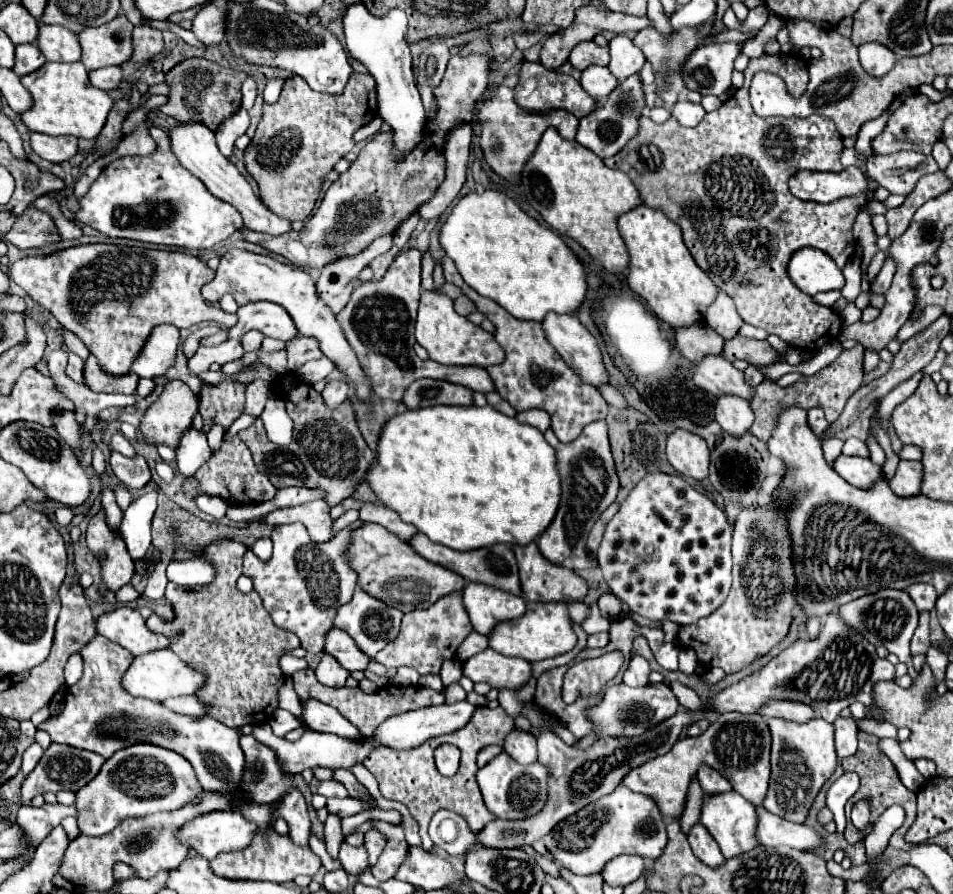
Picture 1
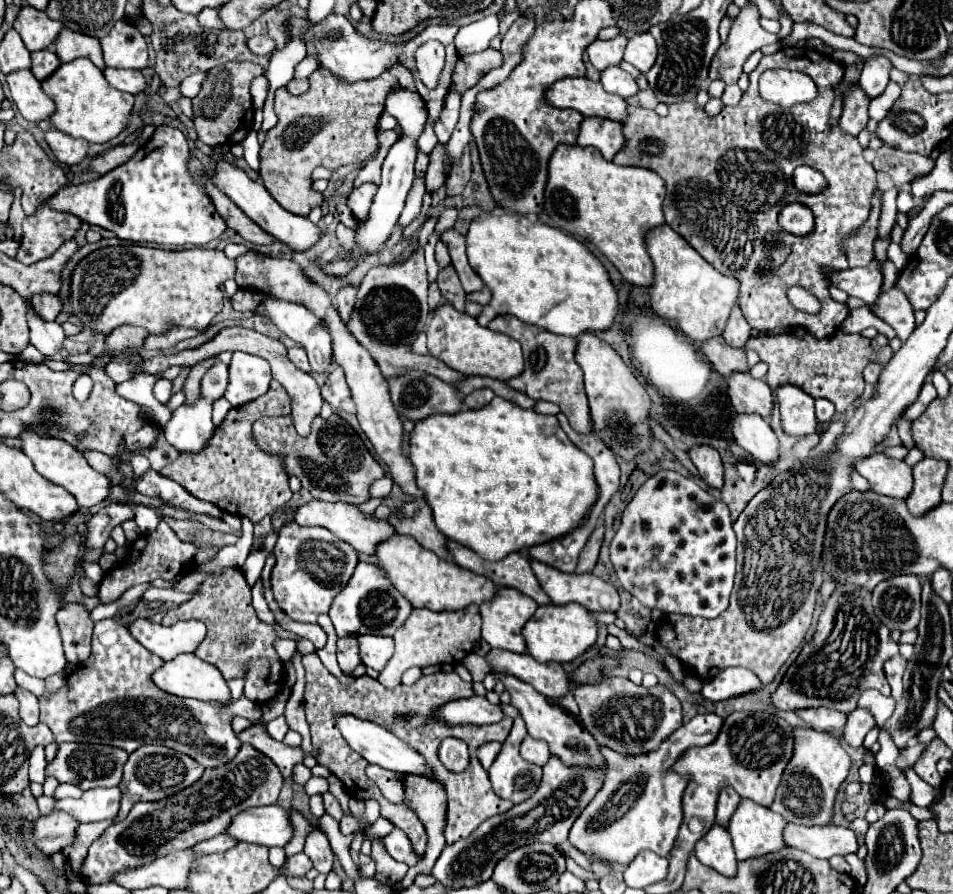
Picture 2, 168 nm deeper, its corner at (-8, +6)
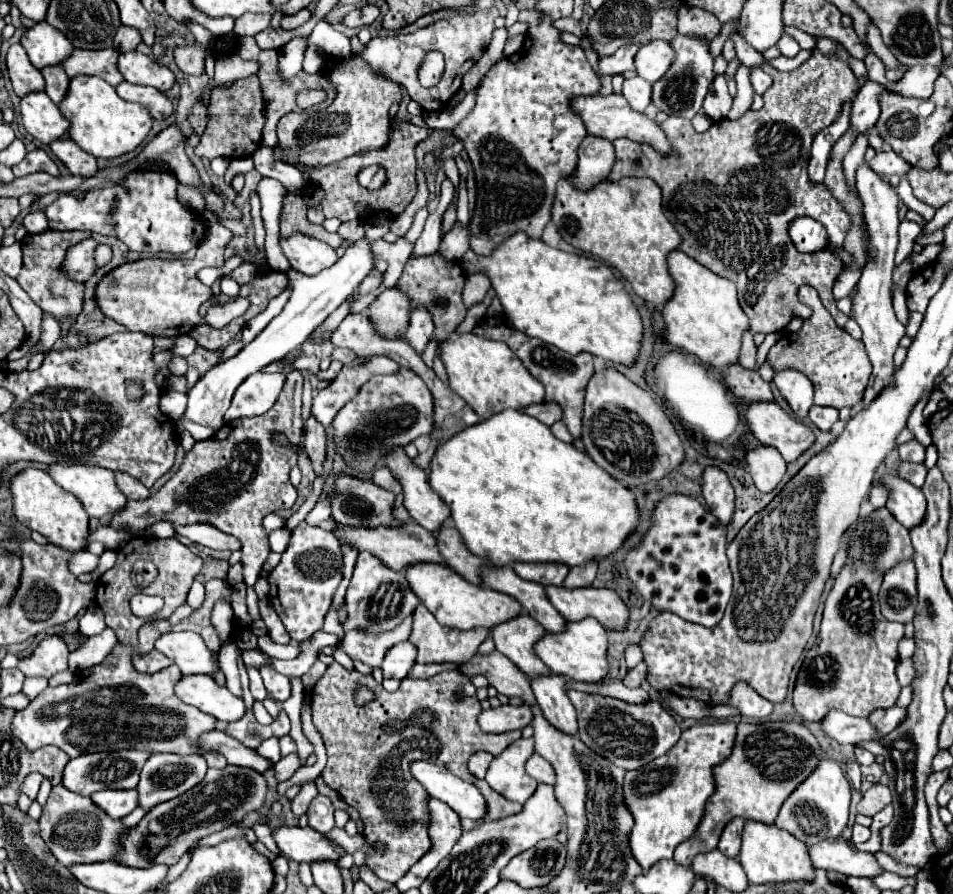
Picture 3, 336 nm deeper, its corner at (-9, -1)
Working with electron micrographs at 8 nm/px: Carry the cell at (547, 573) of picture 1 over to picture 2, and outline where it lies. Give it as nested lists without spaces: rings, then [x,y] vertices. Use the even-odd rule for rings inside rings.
[[[531,561],[531,569],[549,595],[551,603],[565,605],[565,603],[579,603],[589,611],[617,611],[619,609],[619,595],[615,587],[605,583],[603,579],[591,573],[563,573],[555,567],[545,563]]]

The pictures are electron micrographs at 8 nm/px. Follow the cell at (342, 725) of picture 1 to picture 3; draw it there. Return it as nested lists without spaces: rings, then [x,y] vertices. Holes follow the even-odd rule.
[[[414,762],[412,774],[432,798],[446,802],[460,818],[480,820],[486,816],[486,800],[480,790],[474,784],[450,774],[444,766]]]

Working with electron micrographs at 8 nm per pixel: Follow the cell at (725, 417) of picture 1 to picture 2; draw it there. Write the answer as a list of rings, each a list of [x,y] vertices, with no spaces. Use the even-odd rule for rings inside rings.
[[[735,415],[733,437],[757,463],[775,463],[779,441],[761,415]]]

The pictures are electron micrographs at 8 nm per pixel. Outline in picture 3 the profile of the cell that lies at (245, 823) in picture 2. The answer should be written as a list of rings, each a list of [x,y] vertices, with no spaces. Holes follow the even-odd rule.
[[[280,826],[272,832],[272,838],[276,840],[282,854],[286,854],[294,862],[338,862],[342,858],[342,854],[332,846],[332,842],[324,834],[318,834],[308,826]]]

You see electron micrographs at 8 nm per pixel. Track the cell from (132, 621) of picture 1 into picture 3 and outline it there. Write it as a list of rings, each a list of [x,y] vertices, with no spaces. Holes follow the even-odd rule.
[[[166,632],[156,640],[156,650],[178,664],[182,674],[214,676],[214,670],[220,672],[218,654],[210,654],[196,632]]]

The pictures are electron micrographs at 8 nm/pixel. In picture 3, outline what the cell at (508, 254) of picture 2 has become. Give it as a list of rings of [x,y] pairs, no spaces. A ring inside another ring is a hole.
[[[516,232],[492,256],[478,256],[468,250],[460,266],[466,274],[484,272],[490,276],[502,310],[516,330],[568,354],[590,352],[622,366],[636,364],[644,338],[642,318],[622,280],[604,262],[562,252],[542,240],[528,238],[524,232]]]

